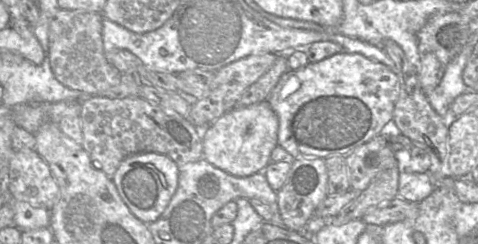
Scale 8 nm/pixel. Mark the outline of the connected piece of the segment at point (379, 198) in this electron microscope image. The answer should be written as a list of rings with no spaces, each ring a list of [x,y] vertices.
[[[394,157],[394,163],[381,170],[367,188],[360,191],[358,196],[330,221],[335,225],[343,225],[349,221],[361,219],[370,209],[392,200],[397,196],[399,174]]]

